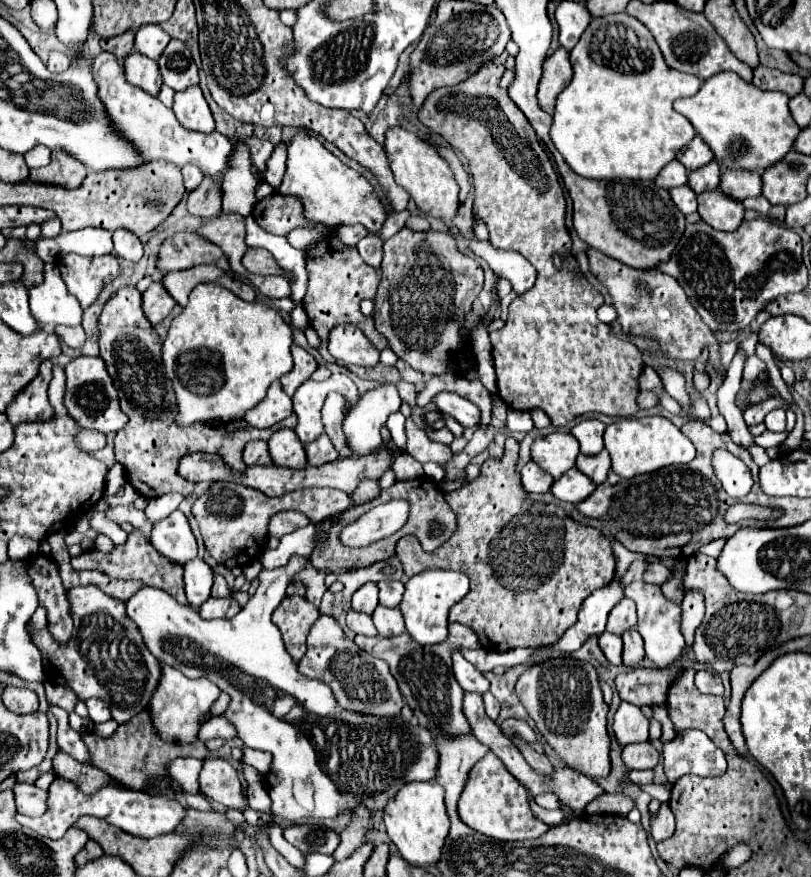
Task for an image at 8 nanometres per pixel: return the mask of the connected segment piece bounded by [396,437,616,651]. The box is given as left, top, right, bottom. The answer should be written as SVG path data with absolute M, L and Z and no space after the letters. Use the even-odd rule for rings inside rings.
M508 437L506 439L506 451L504 451L504 459L502 461L494 461L494 459L488 459L482 467L480 467L480 475L466 483L462 489L456 489L456 491L450 491L446 493L444 497L448 499L448 505L452 507L454 515L456 515L456 531L454 535L444 543L440 545L436 551L432 553L426 553L420 545L420 541L416 537L404 537L398 541L396 545L396 555L398 559L402 561L402 567L404 567L404 573L408 577L414 577L418 575L420 571L424 569L456 569L456 571L462 571L470 577L470 593L452 607L450 611L450 621L458 621L458 623L464 623L468 627L472 627L476 631L476 635L480 637L480 643L482 647L486 647L488 651L510 651L510 649L516 649L516 647L536 647L536 645L548 645L548 643L554 643L556 639L560 639L564 635L566 629L570 629L576 621L578 621L578 611L580 611L580 605L584 603L584 599L596 591L596 589L602 589L606 587L612 579L614 579L614 571L616 571L616 557L614 557L614 551L612 551L612 545L610 541L594 527L586 527L586 525L580 525L576 523L574 519L570 519L566 515L566 511L558 505L546 505L546 503L538 503L538 501L530 501L526 491L522 489L520 485L520 475L518 471L514 469L514 463L518 459L518 441Z

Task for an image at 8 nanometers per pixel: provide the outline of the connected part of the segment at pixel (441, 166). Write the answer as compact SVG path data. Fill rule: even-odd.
M390 127L386 131L384 151L394 173L394 181L410 193L410 197L424 215L442 219L444 223L452 221L458 215L458 185L448 163L436 153L432 145L422 141L416 133L406 131L404 127Z

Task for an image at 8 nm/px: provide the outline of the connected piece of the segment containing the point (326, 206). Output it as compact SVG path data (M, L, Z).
M296 135L288 145L288 161L282 185L276 189L280 195L294 195L302 199L304 215L314 223L330 225L352 225L362 223L368 231L380 231L386 221L386 211L374 193L372 185L358 175L354 169L346 167L338 157L334 157L316 137Z

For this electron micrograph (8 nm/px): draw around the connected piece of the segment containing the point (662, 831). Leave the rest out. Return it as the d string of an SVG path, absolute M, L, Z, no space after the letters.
M662 803L658 813L652 815L650 819L650 833L656 841L664 841L664 839L670 839L676 831L676 819L668 807L668 803Z

